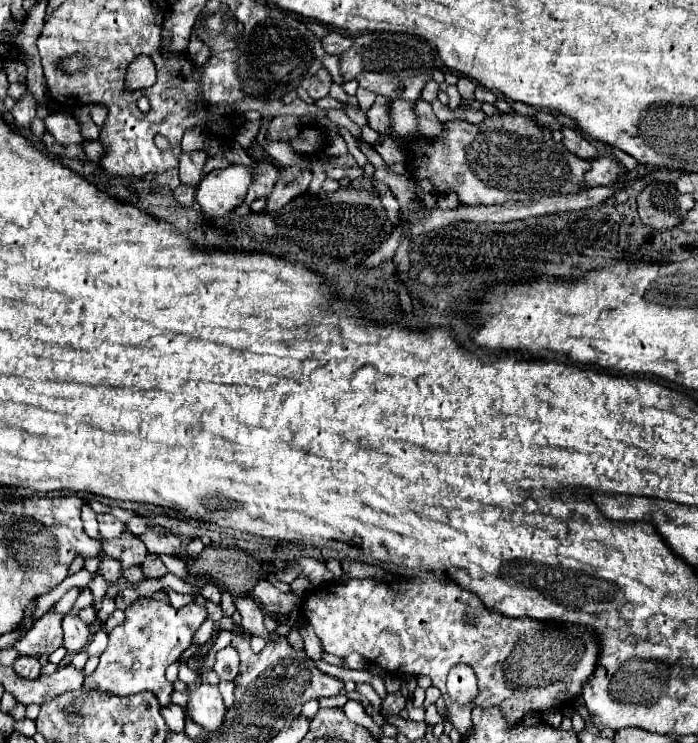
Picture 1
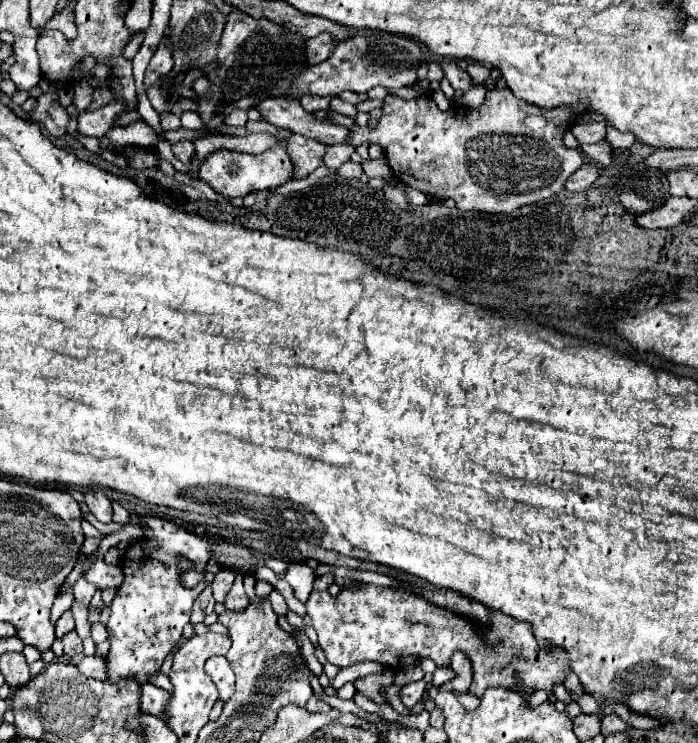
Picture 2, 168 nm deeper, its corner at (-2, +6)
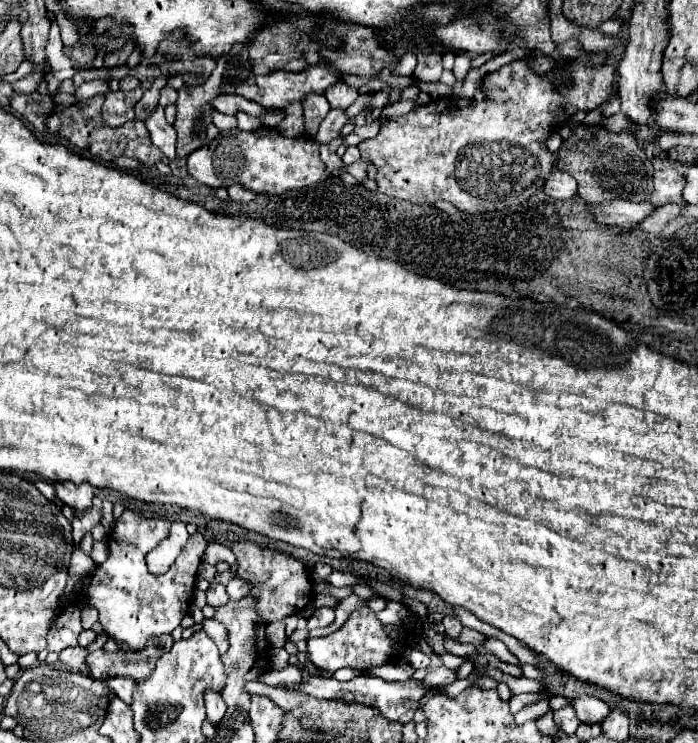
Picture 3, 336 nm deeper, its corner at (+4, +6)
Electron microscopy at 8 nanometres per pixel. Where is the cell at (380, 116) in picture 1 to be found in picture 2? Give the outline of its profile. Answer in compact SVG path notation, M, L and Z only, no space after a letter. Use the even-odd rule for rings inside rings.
M502 76L496 78L496 90L486 94L486 100L480 108L456 108L442 112L428 96L402 100L388 94L382 110L384 114L376 130L370 130L368 126L354 126L348 142L352 146L362 142L382 146L384 156L398 180L432 198L452 198L460 210L508 214L520 206L558 194L568 176L584 164L584 154L580 150L564 148L562 136L568 128L572 128L574 122L578 122L588 106L556 106L552 110L540 110L538 106L516 98Z

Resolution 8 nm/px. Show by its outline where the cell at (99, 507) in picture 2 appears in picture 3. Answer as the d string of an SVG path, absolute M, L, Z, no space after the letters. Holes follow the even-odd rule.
M60 482L56 484L56 494L58 498L72 506L74 510L82 512L88 510L92 506L92 498L94 498L94 486L90 484L72 484L72 482Z

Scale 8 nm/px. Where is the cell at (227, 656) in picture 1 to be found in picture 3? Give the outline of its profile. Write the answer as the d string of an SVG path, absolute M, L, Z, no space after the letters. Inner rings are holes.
M206 690L206 692L204 692L204 700L206 700L208 720L216 726L216 724L222 720L224 712L226 712L226 704L224 704L222 696L220 696L218 692L214 692L214 690Z

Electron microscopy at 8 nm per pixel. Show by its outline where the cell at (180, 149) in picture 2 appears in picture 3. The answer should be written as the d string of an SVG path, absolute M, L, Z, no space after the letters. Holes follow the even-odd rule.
M156 106L156 110L148 116L146 128L150 132L150 140L158 146L168 160L176 158L176 130L164 118L164 108Z

